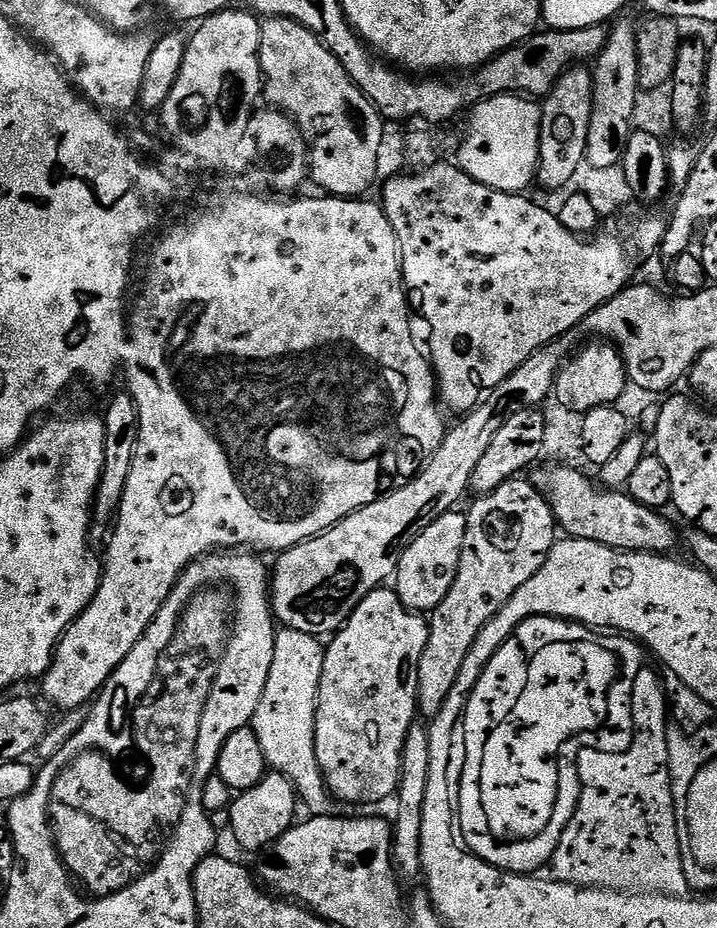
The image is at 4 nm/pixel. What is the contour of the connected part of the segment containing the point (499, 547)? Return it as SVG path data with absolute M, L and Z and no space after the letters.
M524 479L507 480L489 496L479 497L472 509L467 509L468 525L466 538L462 542L462 558L458 562L458 574L454 578L454 586L450 586L450 594L446 594L446 598L442 598L442 602L430 614L426 650L422 650L422 658L418 662L416 703L421 717L433 718L442 710L443 703L454 687L462 662L465 661L466 654L470 652L480 632L487 629L493 619L499 617L500 611L512 602L518 589L526 586L526 582L530 582L530 578L534 578L534 574L542 570L550 550L556 544L558 525L552 507L544 499L539 487L533 481L531 484Z

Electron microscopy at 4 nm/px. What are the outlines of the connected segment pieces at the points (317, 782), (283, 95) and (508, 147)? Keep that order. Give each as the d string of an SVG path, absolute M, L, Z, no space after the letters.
M281 627L276 633L274 662L266 690L258 702L250 727L262 746L265 765L273 772L281 772L296 787L299 799L308 807L307 815L334 816L338 804L324 783L324 771L318 766L314 750L316 733L316 699L320 693L322 662L325 645L317 637L302 634L302 630Z
M274 16L265 19L260 26L260 71L262 73L262 96L265 101L269 100L273 109L285 112L288 117L300 128L300 132L304 135L305 141L310 145L310 180L317 184L321 193L329 196L342 196L345 198L360 198L365 195L364 192L376 180L376 171L380 168L380 147L384 144L384 127L386 121L380 114L380 110L375 108L370 101L362 94L362 90L356 83L348 77L346 70L342 70L342 66L338 62L338 58L334 58L334 54L330 54L330 50L326 50L326 46L318 39L310 30L306 30L306 26L302 26L293 20L287 20L281 16Z
M505 94L481 99L470 115L458 167L494 190L520 194L528 190L524 188L533 187L540 145L539 107L523 95Z

